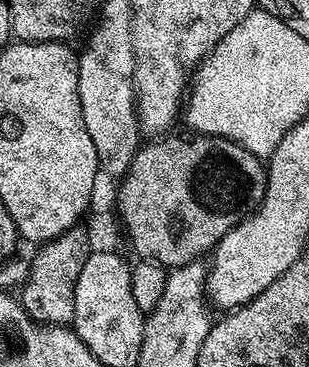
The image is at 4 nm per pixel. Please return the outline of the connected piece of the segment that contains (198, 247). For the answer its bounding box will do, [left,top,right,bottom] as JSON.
[118,134,267,269]

